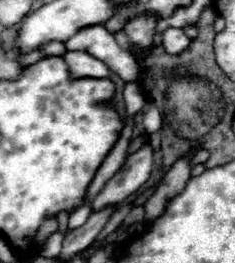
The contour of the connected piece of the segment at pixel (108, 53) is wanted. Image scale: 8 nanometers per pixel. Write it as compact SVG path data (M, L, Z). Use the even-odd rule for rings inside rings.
M103 24L81 28L69 42L65 42L67 50L83 50L91 56L103 60L123 82L137 82L139 80L139 66L135 56L129 50L121 50L115 42L113 34L105 30Z

